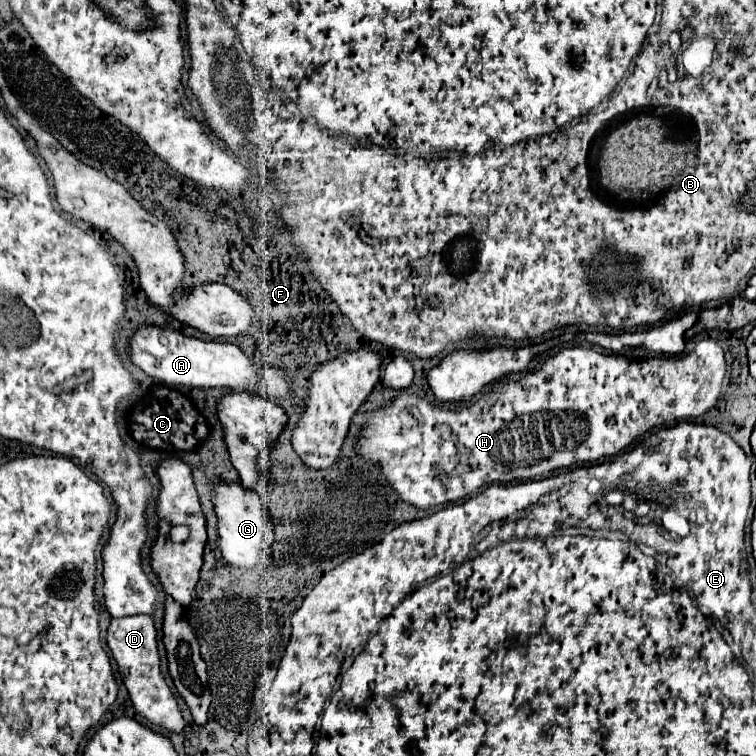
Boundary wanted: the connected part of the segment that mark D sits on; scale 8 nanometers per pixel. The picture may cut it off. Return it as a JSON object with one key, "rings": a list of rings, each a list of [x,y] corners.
{"rings":[[[128,616],[128,618],[112,618],[108,628],[108,648],[120,668],[124,678],[124,686],[128,688],[130,700],[138,714],[142,714],[148,722],[168,730],[168,732],[182,732],[186,722],[178,708],[178,702],[168,688],[162,672],[160,672],[160,656],[156,648],[156,628],[150,616]]]}

